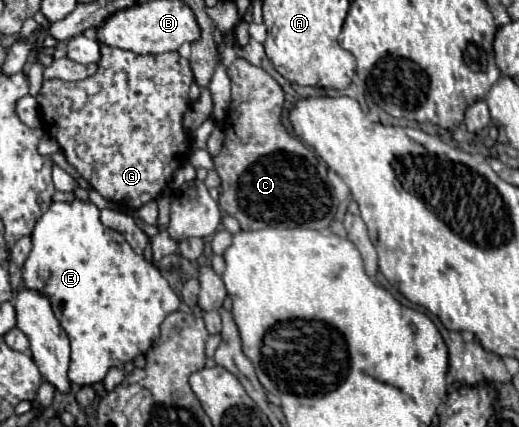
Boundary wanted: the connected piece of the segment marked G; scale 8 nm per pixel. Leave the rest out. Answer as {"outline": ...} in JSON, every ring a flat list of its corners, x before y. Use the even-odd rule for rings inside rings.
{"outline":[[100,46,102,58,98,72,80,82,44,80,38,98,44,118,44,130,58,140,66,160,100,192,106,200,138,210,150,200,156,200,168,186,176,168,188,162,190,138,182,126,182,116,190,104,188,88,194,82,188,60,178,52,168,54,134,54,112,46]]}

